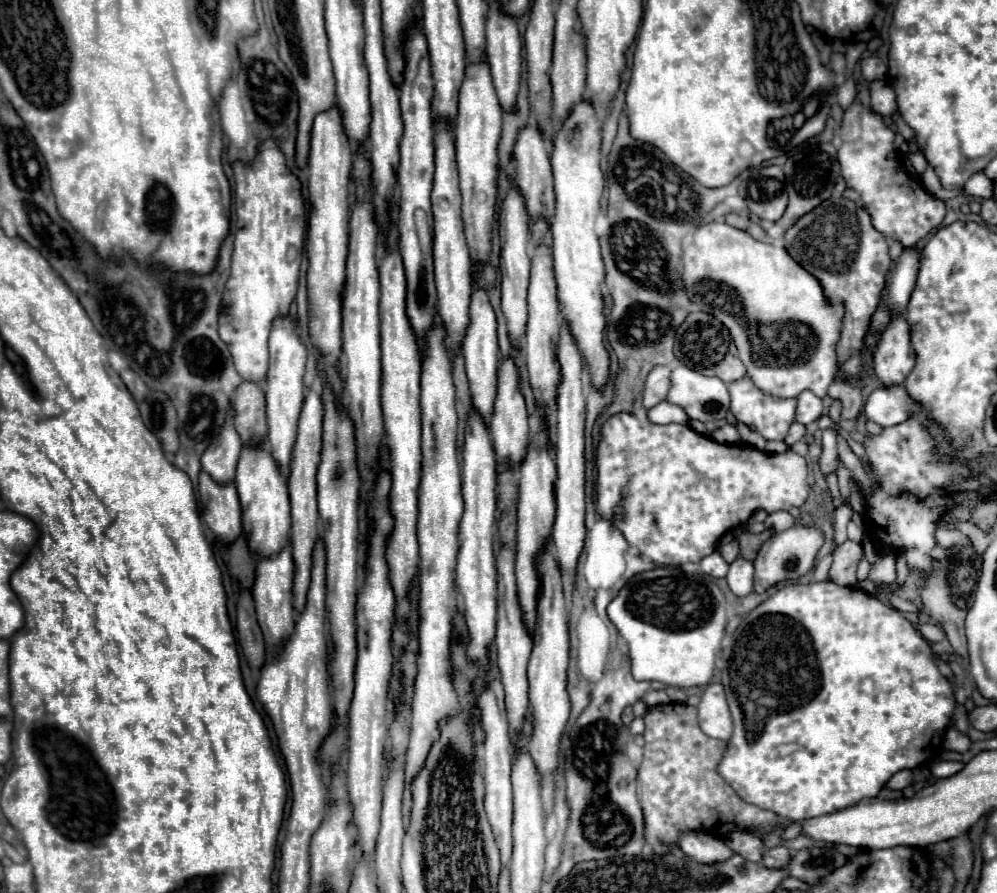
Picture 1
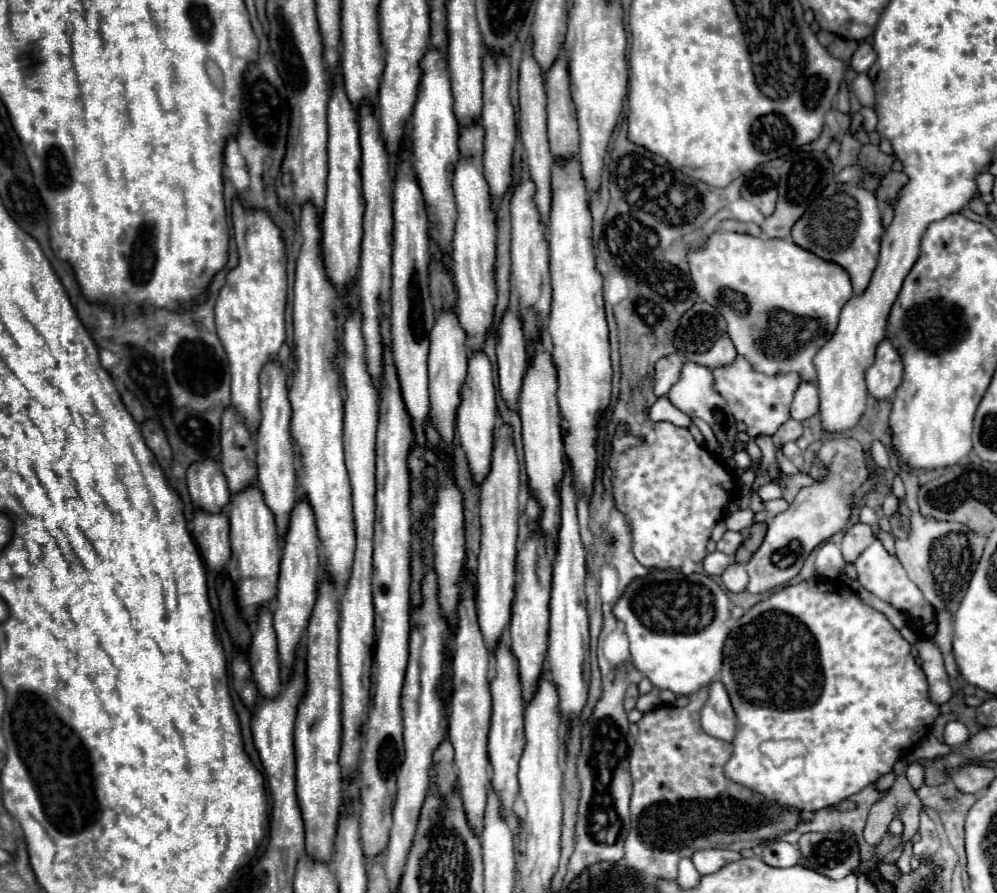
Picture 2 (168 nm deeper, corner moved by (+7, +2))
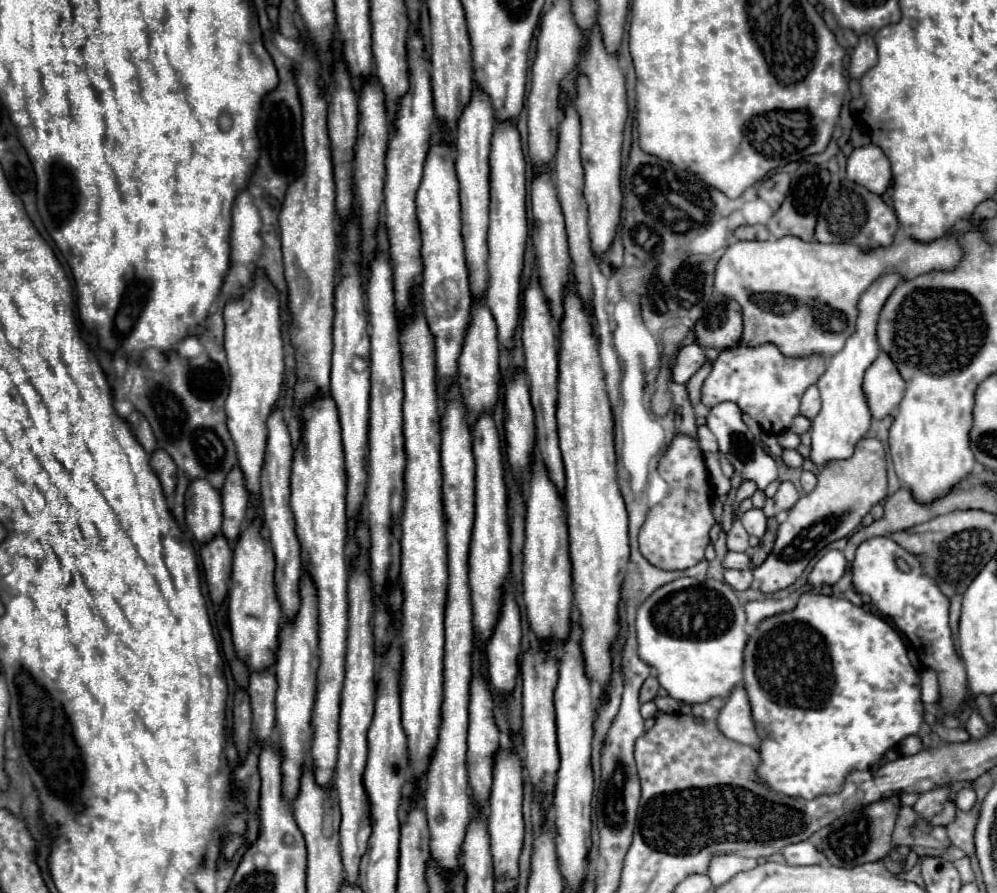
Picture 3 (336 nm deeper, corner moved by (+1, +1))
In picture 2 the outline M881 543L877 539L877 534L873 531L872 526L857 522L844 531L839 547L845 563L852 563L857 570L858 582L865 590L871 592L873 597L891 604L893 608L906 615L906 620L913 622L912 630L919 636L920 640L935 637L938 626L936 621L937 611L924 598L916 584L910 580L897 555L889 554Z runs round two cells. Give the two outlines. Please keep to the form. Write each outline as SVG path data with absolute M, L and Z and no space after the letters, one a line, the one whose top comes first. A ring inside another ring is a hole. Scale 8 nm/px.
M857 522L857 524L847 528L839 544L845 563L855 562L861 552L868 548L876 539L877 534L875 534L872 526L869 526L869 524Z
M876 539L861 552L855 562L852 562L855 570L857 570L859 584L865 590L871 592L873 597L891 604L893 608L906 615L906 620L913 622L912 630L919 636L920 640L935 637L938 626L936 621L937 611L924 598L916 584L910 580L897 555L889 554L881 543L879 539Z

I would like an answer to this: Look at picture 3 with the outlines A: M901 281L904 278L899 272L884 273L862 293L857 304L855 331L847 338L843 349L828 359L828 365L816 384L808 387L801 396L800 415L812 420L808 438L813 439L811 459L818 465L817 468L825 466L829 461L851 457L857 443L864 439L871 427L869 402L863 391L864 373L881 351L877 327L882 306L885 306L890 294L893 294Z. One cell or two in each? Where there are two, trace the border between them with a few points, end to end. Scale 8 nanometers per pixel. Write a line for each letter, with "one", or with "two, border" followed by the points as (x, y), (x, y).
A: two, border (816, 383), (821, 408), (812, 420)

